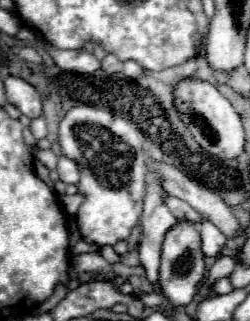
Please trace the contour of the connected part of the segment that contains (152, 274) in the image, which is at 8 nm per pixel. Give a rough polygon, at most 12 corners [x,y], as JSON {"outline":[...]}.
{"outline":[[150,180],[142,212],[140,262],[160,290],[160,248],[178,222]]}

